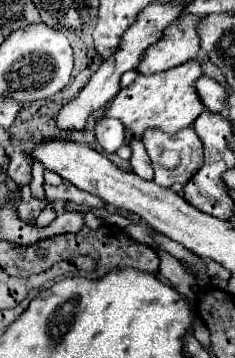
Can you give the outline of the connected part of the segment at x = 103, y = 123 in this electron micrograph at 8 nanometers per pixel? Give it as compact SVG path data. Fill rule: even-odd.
M101 117L95 123L95 139L101 143L101 147L105 151L113 153L125 143L125 129L123 129L121 121Z

